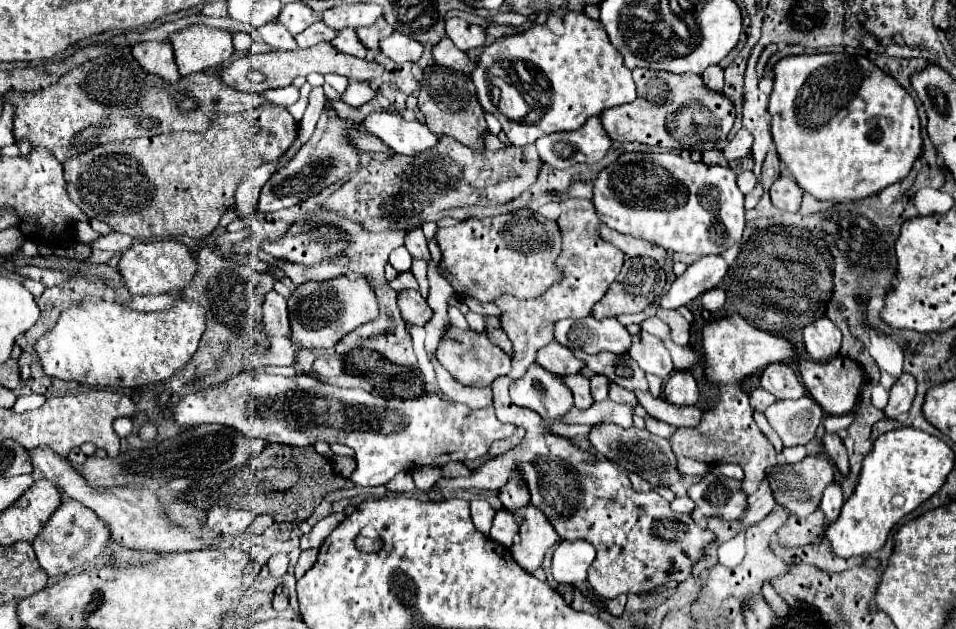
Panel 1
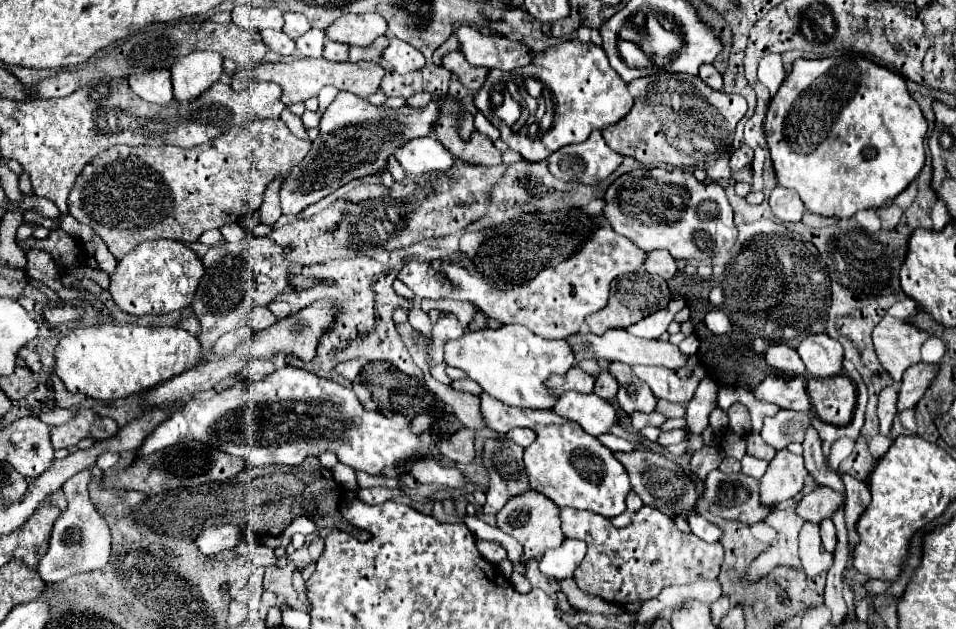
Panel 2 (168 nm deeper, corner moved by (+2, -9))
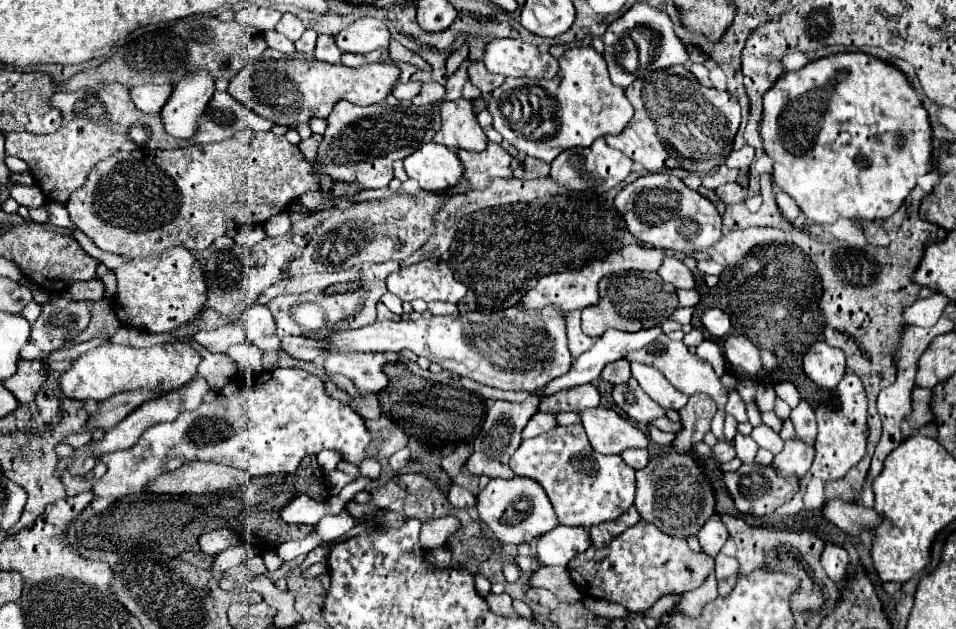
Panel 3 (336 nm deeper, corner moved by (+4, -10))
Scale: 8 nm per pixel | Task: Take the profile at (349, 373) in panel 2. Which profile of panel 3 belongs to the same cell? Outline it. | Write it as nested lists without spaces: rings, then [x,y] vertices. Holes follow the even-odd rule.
[[[337,354],[323,360],[327,372],[339,372],[347,376],[361,396],[379,394],[387,388],[389,378],[383,372],[383,366],[389,362],[385,354]]]

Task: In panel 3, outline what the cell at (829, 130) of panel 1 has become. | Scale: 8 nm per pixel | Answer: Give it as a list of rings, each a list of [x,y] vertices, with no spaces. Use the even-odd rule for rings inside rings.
[[[837,52],[825,58],[817,58],[811,64],[803,66],[795,72],[785,72],[781,78],[763,94],[763,120],[761,120],[761,138],[765,144],[767,156],[773,160],[773,182],[777,188],[781,188],[785,194],[789,194],[801,212],[805,214],[809,224],[835,224],[839,218],[851,218],[851,220],[883,220],[889,218],[899,210],[907,194],[915,188],[915,180],[921,174],[933,172],[937,168],[937,162],[931,154],[931,124],[929,114],[923,108],[923,100],[917,94],[917,90],[909,84],[907,76],[897,70],[893,64],[879,60],[875,56],[863,54],[863,52]]]

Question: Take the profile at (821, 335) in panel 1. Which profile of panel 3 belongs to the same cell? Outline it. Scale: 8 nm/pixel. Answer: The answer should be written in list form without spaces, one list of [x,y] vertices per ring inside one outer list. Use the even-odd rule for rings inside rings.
[[[815,342],[803,356],[803,368],[819,388],[835,390],[845,374],[845,354],[825,342]]]

